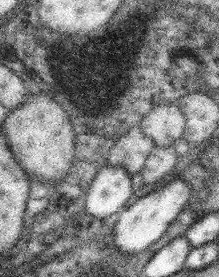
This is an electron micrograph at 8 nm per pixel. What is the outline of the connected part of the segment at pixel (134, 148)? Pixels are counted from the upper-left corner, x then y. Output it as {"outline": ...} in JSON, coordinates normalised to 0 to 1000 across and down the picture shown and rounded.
{"outline":[[[594,458],[575,487],[557,487],[521,531],[493,545],[493,603],[566,603],[584,632],[621,632],[658,610],[667,567],[694,552],[703,516],[639,480],[639,458]]]}

